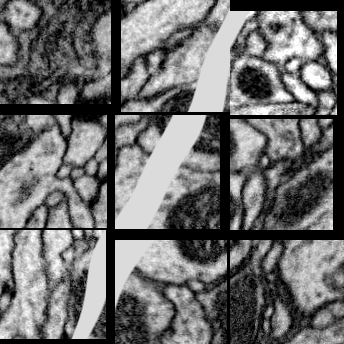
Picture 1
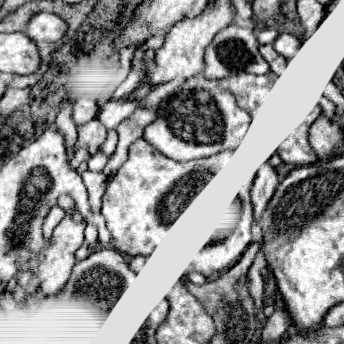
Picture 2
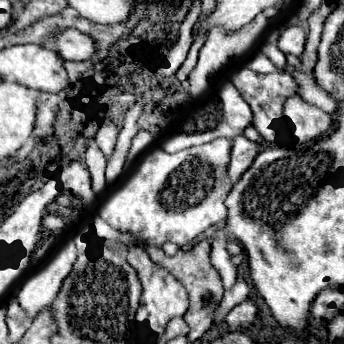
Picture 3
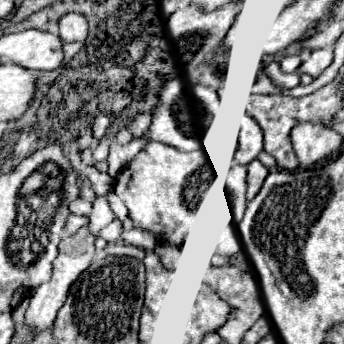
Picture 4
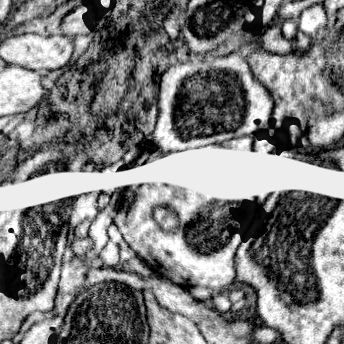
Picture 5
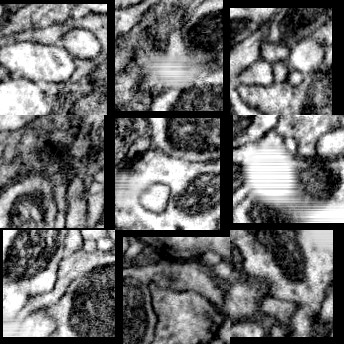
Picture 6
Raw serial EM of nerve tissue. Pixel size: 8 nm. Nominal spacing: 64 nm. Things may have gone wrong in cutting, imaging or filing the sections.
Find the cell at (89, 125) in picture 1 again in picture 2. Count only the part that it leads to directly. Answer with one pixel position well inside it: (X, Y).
(93, 134)

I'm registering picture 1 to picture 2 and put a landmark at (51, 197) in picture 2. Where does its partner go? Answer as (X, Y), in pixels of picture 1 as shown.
(40, 199)

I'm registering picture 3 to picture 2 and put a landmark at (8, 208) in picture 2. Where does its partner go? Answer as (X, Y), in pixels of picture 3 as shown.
(35, 233)

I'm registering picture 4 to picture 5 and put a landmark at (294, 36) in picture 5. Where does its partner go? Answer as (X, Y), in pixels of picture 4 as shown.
(299, 75)

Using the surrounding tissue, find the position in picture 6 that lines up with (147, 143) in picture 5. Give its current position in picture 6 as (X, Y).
(137, 149)

